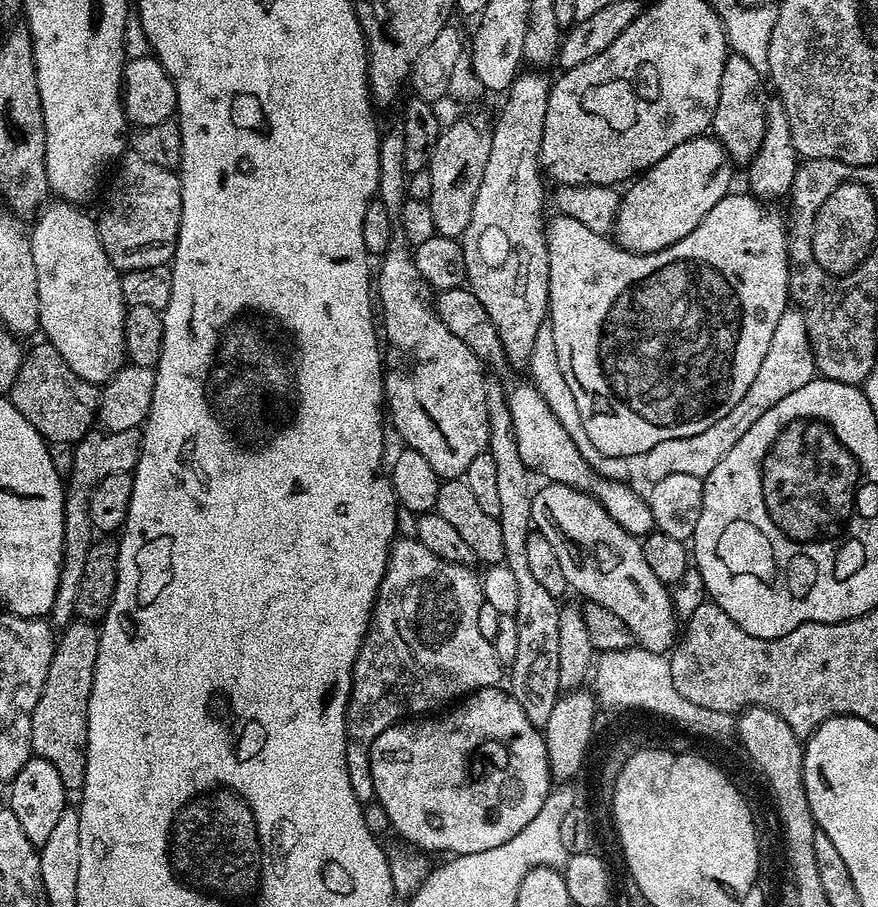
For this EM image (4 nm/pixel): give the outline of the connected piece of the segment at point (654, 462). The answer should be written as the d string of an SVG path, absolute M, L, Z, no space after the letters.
M789 310L778 318L778 327L770 338L770 347L766 349L766 358L762 358L762 366L754 382L750 382L750 390L742 394L742 402L730 410L730 414L718 418L714 426L702 430L702 434L690 434L690 438L669 438L667 442L658 442L649 452L642 457L644 463L644 476L648 482L655 482L666 478L670 474L694 474L701 478L710 474L726 454L730 454L731 448L738 443L738 438L770 410L786 398L786 394L794 394L806 382L817 379L816 359L810 346L810 338L806 330L806 318L799 310Z

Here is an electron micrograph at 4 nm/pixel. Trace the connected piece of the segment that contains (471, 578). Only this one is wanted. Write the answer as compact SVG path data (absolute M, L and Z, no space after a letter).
M400 538L388 549L388 565L386 574L380 583L380 589L376 595L376 604L372 608L372 622L370 634L365 636L364 644L360 647L360 653L356 659L356 665L352 669L352 693L348 699L348 753L346 754L346 770L350 774L350 786L354 786L354 794L360 799L360 803L367 806L373 803L372 779L370 778L370 758L368 747L392 724L399 724L405 718L416 718L421 714L432 714L469 694L476 692L479 688L495 688L502 680L502 665L498 662L498 654L494 654L494 646L491 640L482 638L478 631L478 610L484 602L480 576L472 573L473 569L466 564L455 564L440 558L426 546L419 543L415 538Z

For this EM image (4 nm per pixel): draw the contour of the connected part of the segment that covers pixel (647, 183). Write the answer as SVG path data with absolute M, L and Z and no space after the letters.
M711 135L696 136L692 140L682 142L682 146L674 146L674 150L670 150L670 154L666 154L666 158L662 158L655 164L653 168L648 168L639 176L635 177L627 185L628 193L625 191L620 198L620 208L617 210L616 221L614 225L614 239L621 248L628 252L657 252L666 246L670 246L674 242L684 240L686 234L690 234L690 230L694 230L694 226L698 226L698 222L702 222L702 218L706 218L706 214L710 214L710 210L714 210L714 206L718 206L718 202L722 197L729 195L732 184L732 168L734 169L734 161L728 156L727 150L720 145L720 141L713 138Z

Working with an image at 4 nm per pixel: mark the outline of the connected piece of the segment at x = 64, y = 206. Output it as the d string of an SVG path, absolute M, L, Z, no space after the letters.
M52 202L47 205L35 217L34 223L30 228L30 239L32 241L32 253L34 254L34 266L38 269L38 310L40 311L40 327L39 331L44 332L43 339L47 343L54 346L54 350L58 350L58 354L62 354L62 359L66 361L66 366L70 366L70 370L74 370L74 374L78 374L78 378L82 378L86 382L97 386L107 384L108 379L112 377L119 368L125 367L126 353L124 351L124 314L126 305L122 298L122 286L120 285L121 273L112 265L110 258L106 254L106 250L100 241L100 235L96 229L95 219L90 215L87 216L83 211L83 207L70 204L67 202Z

